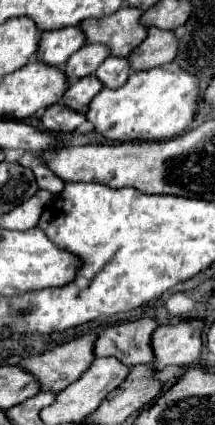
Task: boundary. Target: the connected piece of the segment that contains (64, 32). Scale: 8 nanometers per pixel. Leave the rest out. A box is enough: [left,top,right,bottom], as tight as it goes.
[38,27,86,67]

